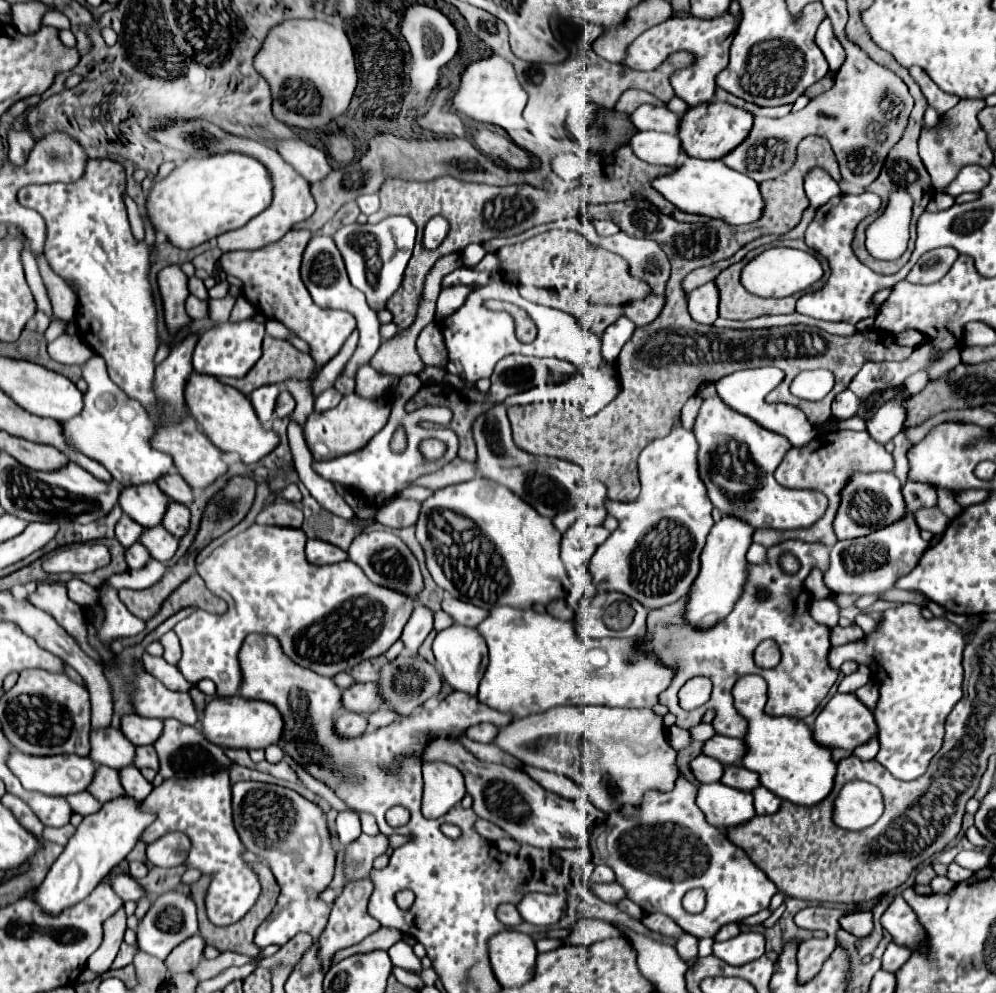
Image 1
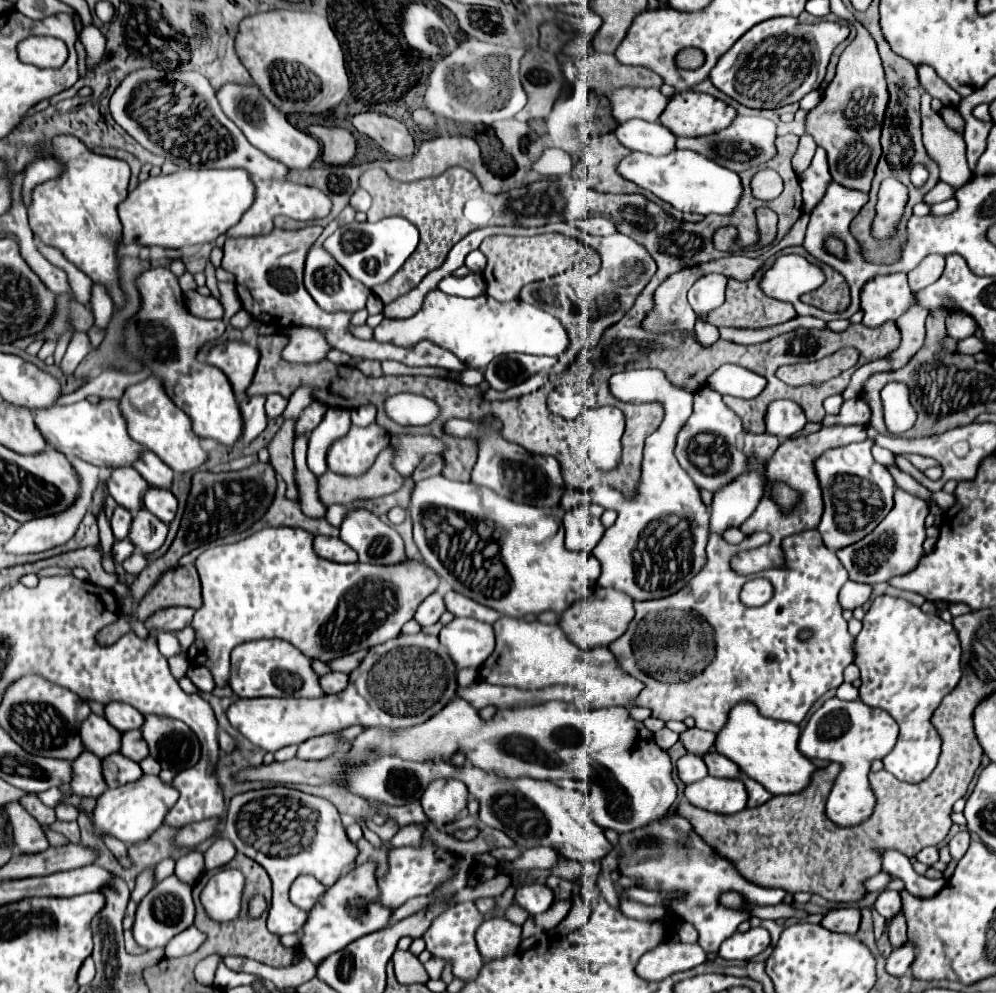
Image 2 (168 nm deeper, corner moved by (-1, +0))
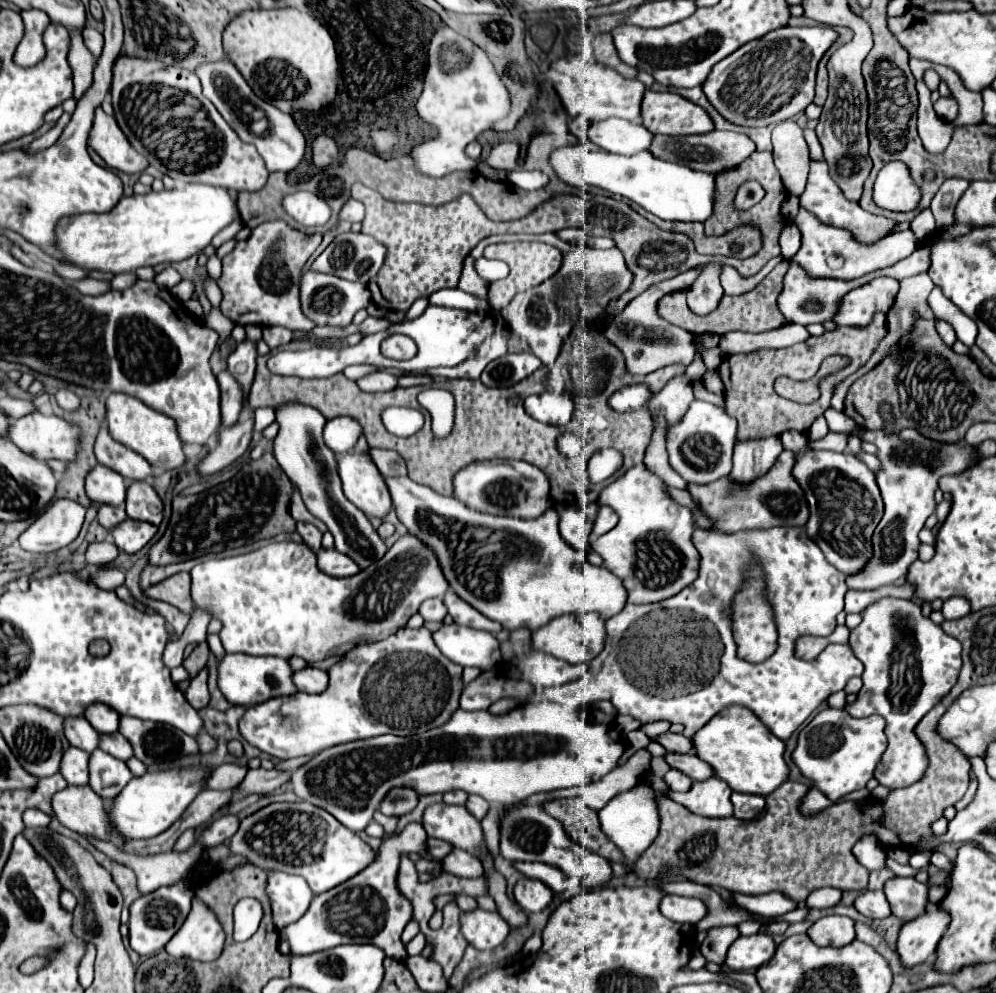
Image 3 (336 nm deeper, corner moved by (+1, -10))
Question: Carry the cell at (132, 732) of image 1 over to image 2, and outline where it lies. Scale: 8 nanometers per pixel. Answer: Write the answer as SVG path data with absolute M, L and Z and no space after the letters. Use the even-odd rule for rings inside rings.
M122 702L106 704L106 706L104 706L104 718L106 718L114 728L118 728L120 732L140 728L142 722L144 722L144 716L142 716L138 710L134 710L130 704L122 704Z

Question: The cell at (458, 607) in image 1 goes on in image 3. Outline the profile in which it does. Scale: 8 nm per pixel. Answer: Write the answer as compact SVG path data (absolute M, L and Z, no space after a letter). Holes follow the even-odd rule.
M452 588L444 596L444 606L446 606L448 614L454 618L456 624L462 624L462 626L468 626L468 628L476 628L476 630L486 630L490 634L496 634L496 632L502 630L502 626L498 622L492 622L490 618L482 616L476 608L468 606L466 602L462 602L462 598L458 598Z

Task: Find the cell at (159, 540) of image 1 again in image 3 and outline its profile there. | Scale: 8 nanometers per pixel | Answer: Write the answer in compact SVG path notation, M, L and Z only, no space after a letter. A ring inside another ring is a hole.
M124 520L116 530L110 530L114 536L114 544L126 552L126 554L136 554L142 550L154 536L158 528L152 526L150 522L136 522L136 520Z

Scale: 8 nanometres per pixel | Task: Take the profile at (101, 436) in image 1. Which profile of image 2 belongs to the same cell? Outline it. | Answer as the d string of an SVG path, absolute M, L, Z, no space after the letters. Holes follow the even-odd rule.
M84 400L70 406L38 408L38 412L34 412L34 422L48 446L66 454L68 458L78 456L94 466L106 466L106 468L132 466L132 462L144 450L138 442L134 442L128 436L126 420L120 414L118 400L100 400L98 404Z

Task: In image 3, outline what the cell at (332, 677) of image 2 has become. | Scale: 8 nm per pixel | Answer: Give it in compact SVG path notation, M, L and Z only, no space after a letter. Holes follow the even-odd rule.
M312 666L294 672L294 680L296 680L296 688L306 694L322 694L328 688L328 674Z

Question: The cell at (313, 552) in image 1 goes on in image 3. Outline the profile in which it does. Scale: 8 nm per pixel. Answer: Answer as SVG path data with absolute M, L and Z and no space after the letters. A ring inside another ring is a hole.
M320 548L316 556L318 556L318 568L330 576L354 576L360 570L352 558L340 554L334 548L330 550Z

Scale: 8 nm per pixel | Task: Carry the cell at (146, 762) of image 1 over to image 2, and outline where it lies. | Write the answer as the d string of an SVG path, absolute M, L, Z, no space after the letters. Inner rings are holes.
M122 732L122 754L134 762L148 756L148 744L142 740L140 732Z

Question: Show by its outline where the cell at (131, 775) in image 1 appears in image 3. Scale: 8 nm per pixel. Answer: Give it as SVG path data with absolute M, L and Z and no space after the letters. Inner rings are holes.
M96 750L96 754L90 756L90 786L100 798L104 800L116 798L116 794L120 794L120 790L132 778L134 776L126 762L112 758L104 750Z

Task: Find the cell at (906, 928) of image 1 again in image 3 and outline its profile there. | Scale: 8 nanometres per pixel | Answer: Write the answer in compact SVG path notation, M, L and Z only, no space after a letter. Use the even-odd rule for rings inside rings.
M866 890L864 894L860 894L854 902L854 908L860 914L872 918L874 922L880 922L892 914L886 896L882 892L876 892L876 890Z

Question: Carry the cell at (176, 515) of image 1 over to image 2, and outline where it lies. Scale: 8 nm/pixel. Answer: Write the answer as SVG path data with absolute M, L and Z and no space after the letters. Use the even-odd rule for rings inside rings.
M148 488L142 496L142 508L152 512L162 522L170 524L178 510L178 502L176 502L174 494L166 488Z

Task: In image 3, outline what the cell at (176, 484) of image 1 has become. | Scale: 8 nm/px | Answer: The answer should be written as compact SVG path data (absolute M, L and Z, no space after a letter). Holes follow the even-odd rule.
M102 426L96 438L94 454L98 462L106 468L116 470L122 474L128 482L142 482L154 476L154 470L148 460L144 460L140 454L136 454L130 448L124 448L120 442L116 442L110 434L108 428Z

